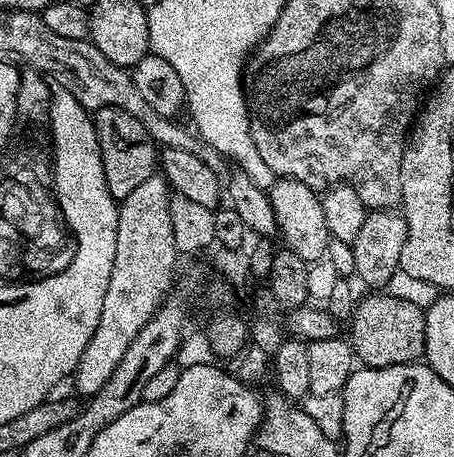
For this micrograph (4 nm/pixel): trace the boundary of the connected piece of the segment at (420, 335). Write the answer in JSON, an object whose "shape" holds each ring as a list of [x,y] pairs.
{"shape":[[[368,294],[354,305],[354,315],[348,321],[348,339],[355,357],[365,367],[387,368],[397,364],[413,364],[423,359],[424,322],[426,314],[418,305],[412,305],[389,294]]]}

